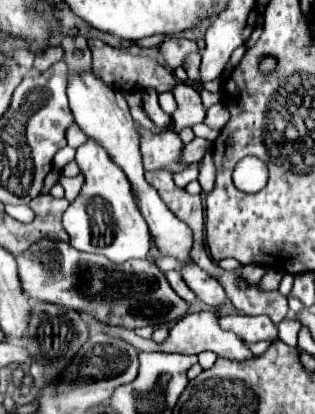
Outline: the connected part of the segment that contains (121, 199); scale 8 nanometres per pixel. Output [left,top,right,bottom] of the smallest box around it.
[62,140,152,262]

